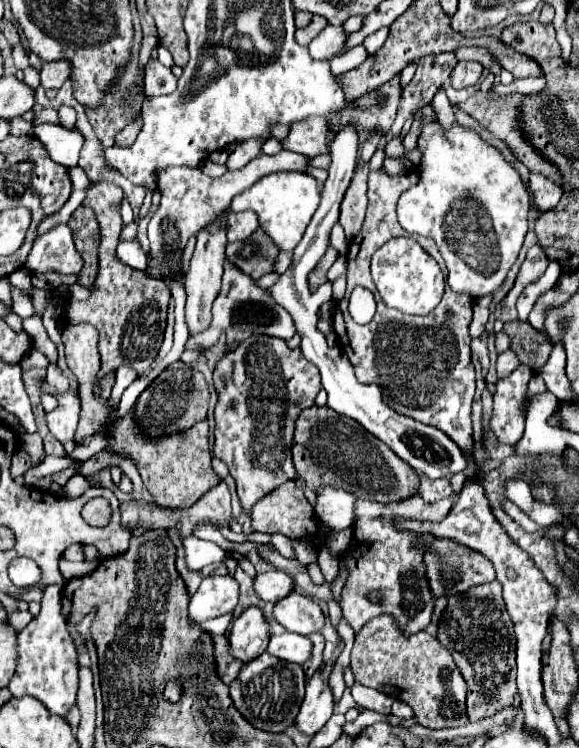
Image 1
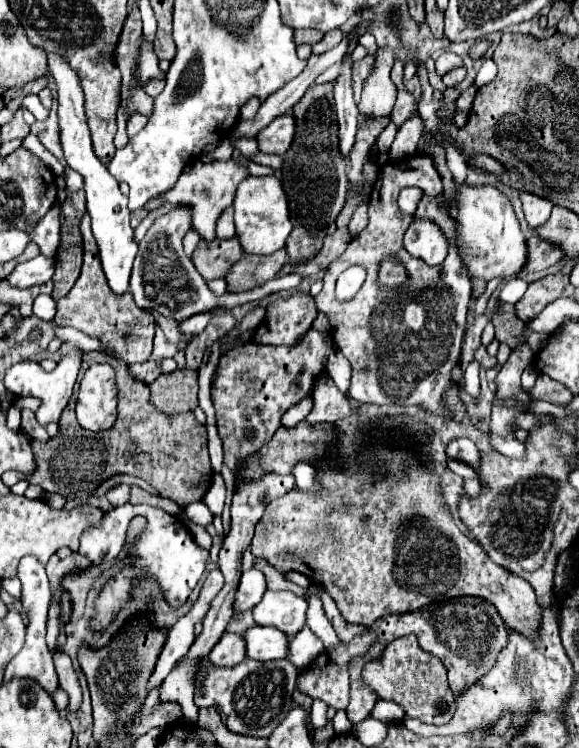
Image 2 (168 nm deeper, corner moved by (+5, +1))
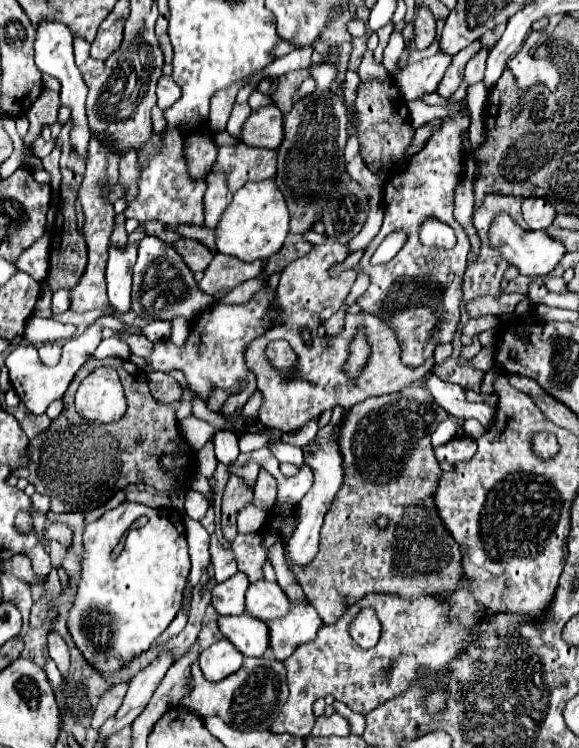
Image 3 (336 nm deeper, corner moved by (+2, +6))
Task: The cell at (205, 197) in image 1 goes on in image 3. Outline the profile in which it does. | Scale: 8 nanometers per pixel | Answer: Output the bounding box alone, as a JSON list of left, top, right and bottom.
[131,236,213,320]

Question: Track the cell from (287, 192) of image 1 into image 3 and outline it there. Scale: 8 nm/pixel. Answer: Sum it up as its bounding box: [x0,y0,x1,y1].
[215,180,289,262]

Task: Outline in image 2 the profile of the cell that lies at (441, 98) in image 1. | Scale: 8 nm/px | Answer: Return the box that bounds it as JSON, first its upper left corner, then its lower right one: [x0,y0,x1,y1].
[443,142,467,183]

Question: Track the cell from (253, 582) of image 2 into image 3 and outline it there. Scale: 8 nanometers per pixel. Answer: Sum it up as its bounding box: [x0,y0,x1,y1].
[211,572,249,616]

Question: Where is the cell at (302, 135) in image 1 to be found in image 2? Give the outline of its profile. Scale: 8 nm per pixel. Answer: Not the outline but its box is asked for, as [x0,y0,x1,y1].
[256,113,296,155]

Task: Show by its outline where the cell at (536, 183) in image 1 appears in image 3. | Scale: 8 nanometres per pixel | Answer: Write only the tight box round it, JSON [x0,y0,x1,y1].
[523,198,555,230]

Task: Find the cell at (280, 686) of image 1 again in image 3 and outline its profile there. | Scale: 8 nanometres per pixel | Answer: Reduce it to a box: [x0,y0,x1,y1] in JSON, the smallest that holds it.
[181,658,289,732]

